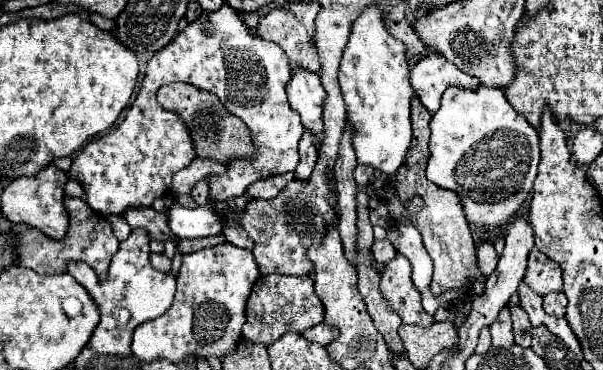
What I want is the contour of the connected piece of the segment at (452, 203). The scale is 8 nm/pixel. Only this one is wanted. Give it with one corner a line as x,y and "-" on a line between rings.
421,160
421,164
405,164
401,162
401,168
397,168
397,172
393,174
393,188
399,196
399,200
403,204
407,204
413,196
423,198
423,208
415,214
403,214
423,236
423,244
433,260
435,272
433,272
433,280
431,280
431,292
435,296
439,296
445,290
453,290
459,288
465,282
475,282
479,280
481,272
477,268
477,260
475,260
475,242
473,242
473,234
469,230
469,224
465,220
463,214
463,204
459,200
459,196
451,190
443,190
437,184
429,182
425,178
425,166
427,160

